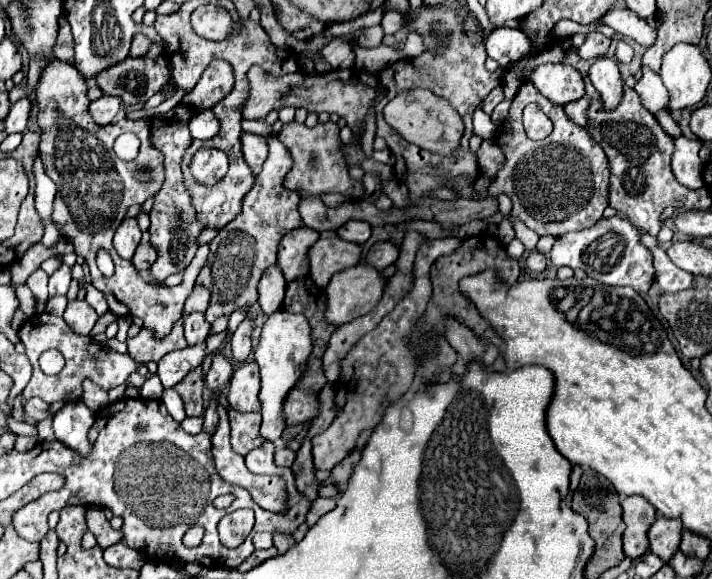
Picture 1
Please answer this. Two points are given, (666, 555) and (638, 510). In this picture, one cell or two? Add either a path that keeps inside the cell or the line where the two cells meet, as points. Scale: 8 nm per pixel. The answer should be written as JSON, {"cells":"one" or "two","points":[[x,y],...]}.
{"cells":"two","points":[[648,551],[648,531],[650,530],[650,527],[652,527],[652,525],[654,524],[654,521],[656,521],[657,514]]}

